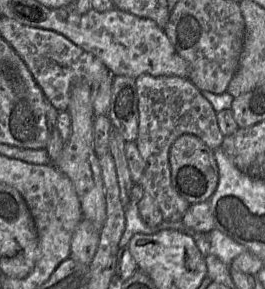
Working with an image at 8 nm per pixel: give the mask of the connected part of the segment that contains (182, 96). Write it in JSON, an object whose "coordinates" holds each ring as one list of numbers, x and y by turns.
{"coordinates":[[142,74,136,78,136,91,139,117,135,142,144,161,144,171,139,186,144,193,149,194,156,201,164,221,180,221,191,204,172,186,169,165,170,147,179,136,193,134,210,149,219,148,224,136,218,126,217,113,189,78]]}

